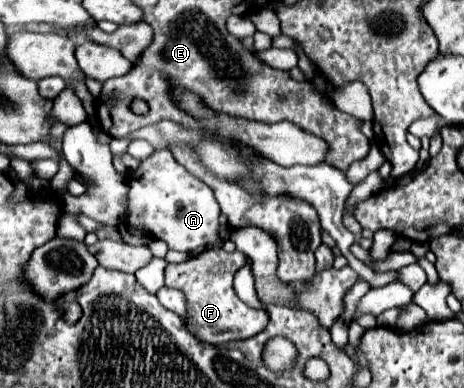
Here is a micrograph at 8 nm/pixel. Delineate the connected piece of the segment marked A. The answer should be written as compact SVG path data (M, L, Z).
M170 150L154 152L142 162L142 166L130 176L128 182L126 222L130 226L146 230L150 236L164 240L170 250L192 252L200 246L218 242L218 216L220 208L214 192L196 176L192 176L182 164L176 162Z

